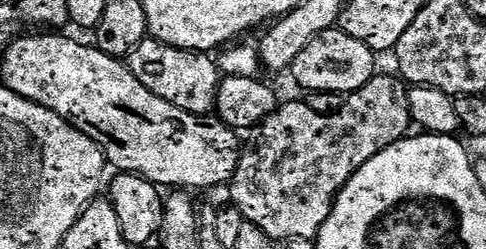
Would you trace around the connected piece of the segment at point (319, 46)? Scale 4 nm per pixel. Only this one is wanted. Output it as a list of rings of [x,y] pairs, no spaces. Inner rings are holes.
[[[331,29],[316,36],[312,45],[308,45],[308,49],[296,59],[292,75],[298,78],[299,85],[306,93],[323,91],[345,97],[353,95],[374,78],[374,59],[376,53],[371,47],[364,45],[364,41],[356,41],[356,37],[344,33],[341,29]]]

